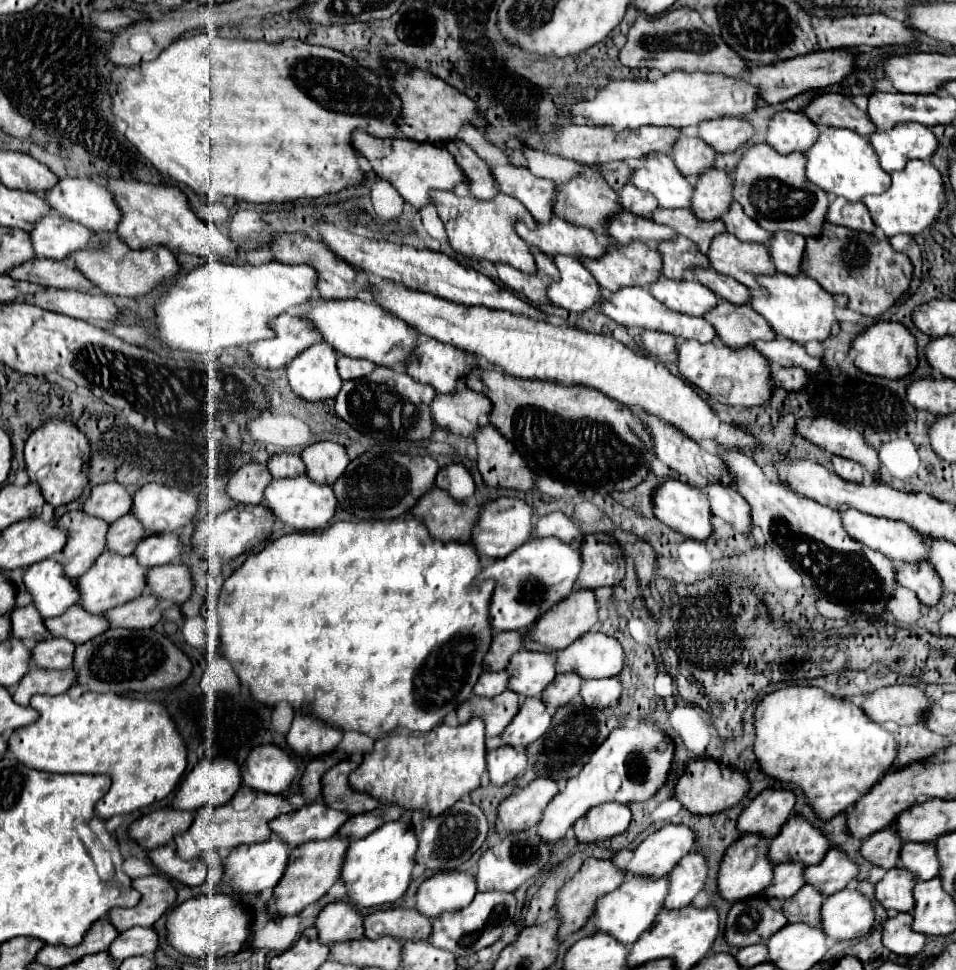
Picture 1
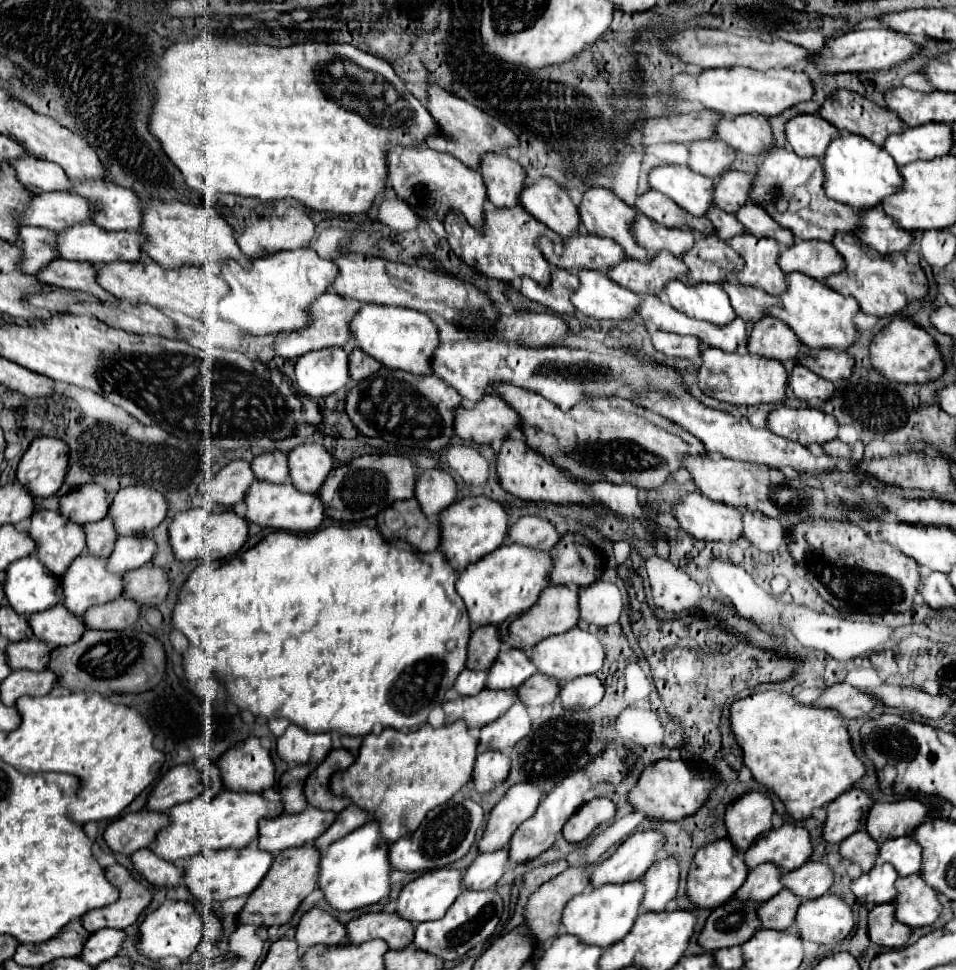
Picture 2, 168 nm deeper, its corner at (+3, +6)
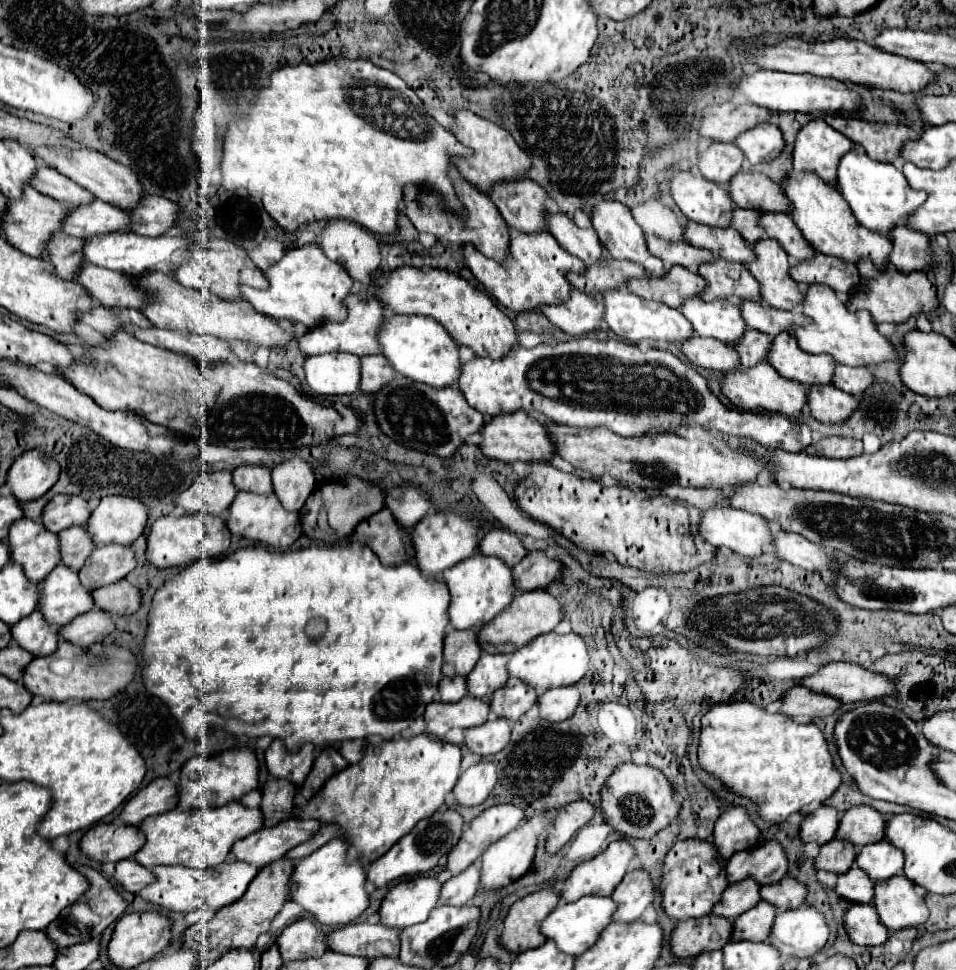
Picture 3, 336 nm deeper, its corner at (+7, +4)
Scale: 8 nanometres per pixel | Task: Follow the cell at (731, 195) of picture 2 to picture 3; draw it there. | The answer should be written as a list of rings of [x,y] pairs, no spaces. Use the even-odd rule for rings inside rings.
[[[737,173],[729,183],[729,195],[737,207],[789,213],[781,183],[771,181],[763,173]]]

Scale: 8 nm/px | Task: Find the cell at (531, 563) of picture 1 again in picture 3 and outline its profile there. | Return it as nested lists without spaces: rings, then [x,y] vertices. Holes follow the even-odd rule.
[[[475,553],[473,557],[453,565],[453,569],[441,573],[439,579],[445,581],[451,593],[451,603],[449,603],[451,629],[481,629],[499,611],[503,611],[515,595],[511,567],[497,557],[483,557],[481,553]]]

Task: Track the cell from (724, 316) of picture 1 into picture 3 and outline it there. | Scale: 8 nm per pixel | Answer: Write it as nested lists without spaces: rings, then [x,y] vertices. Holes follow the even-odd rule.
[[[781,333],[773,339],[769,365],[773,365],[781,377],[799,381],[803,385],[829,385],[835,359],[829,355],[805,353],[789,333]]]

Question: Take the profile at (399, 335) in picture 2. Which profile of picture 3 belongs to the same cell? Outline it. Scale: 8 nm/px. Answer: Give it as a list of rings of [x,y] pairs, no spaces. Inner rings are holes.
[[[393,315],[385,321],[379,335],[381,353],[391,361],[397,373],[421,381],[429,387],[451,387],[461,377],[461,359],[457,353],[457,343],[449,333],[431,317],[423,315]]]

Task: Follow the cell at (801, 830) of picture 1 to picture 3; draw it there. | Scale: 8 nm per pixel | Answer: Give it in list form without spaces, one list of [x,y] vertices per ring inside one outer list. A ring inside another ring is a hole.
[[[777,841],[761,843],[753,849],[735,853],[725,865],[725,875],[729,877],[729,883],[739,883],[747,877],[753,877],[759,885],[771,885],[781,881],[785,873],[787,857]]]

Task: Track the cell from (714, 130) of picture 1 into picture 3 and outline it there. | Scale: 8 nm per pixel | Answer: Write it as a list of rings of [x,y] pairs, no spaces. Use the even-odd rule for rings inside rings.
[[[761,123],[737,137],[737,147],[745,153],[751,165],[773,161],[781,155],[785,141],[777,125]]]

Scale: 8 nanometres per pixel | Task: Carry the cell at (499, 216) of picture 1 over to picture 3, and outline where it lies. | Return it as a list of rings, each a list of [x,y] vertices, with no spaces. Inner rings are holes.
[[[511,231],[511,255],[497,263],[483,253],[479,253],[473,245],[463,247],[465,261],[473,275],[479,279],[479,283],[507,309],[515,313],[523,311],[537,311],[541,305],[559,305],[561,301],[569,299],[571,285],[567,281],[567,273],[583,273],[587,267],[577,257],[569,255],[561,245],[555,241],[555,237],[547,231],[539,233],[519,233]]]

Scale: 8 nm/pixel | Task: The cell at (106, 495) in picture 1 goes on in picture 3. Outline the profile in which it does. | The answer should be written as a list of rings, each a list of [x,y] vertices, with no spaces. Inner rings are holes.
[[[57,495],[43,507],[41,523],[45,525],[47,531],[59,533],[63,529],[83,525],[89,519],[89,513],[91,511],[85,499],[75,497],[75,495],[69,495],[69,497]]]

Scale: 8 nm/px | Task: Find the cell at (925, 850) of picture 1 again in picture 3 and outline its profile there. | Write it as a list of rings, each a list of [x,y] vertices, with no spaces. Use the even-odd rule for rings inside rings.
[[[887,839],[865,845],[857,857],[855,857],[857,867],[861,867],[873,881],[885,881],[903,869],[903,853],[893,847]]]

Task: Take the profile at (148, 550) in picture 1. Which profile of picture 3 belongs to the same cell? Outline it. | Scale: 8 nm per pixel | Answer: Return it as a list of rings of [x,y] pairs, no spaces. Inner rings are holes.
[[[109,543],[93,549],[93,553],[87,557],[85,565],[79,571],[79,579],[85,589],[93,591],[97,587],[123,579],[135,567],[137,561],[129,547]]]

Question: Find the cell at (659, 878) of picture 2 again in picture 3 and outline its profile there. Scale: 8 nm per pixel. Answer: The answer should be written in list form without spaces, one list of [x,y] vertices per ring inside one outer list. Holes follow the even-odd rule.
[[[635,869],[621,879],[611,897],[613,901],[617,901],[617,913],[613,915],[613,921],[633,923],[641,917],[645,907],[651,905],[655,897],[655,887],[647,871]]]

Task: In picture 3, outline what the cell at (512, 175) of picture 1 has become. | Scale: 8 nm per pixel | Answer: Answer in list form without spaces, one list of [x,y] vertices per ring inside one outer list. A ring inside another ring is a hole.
[[[549,213],[547,229],[553,233],[559,245],[567,249],[567,253],[573,253],[575,257],[579,257],[587,267],[601,261],[603,245],[593,227],[579,229],[567,215]]]

